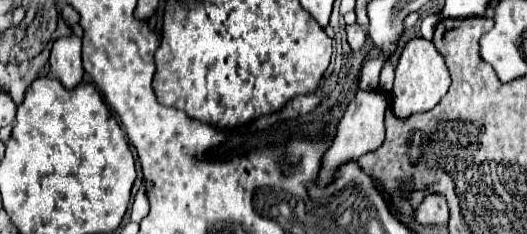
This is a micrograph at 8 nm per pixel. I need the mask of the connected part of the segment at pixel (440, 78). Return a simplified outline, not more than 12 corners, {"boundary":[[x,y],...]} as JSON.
{"boundary":[[411,39],[395,69],[393,113],[433,109],[451,85],[435,45]]}

